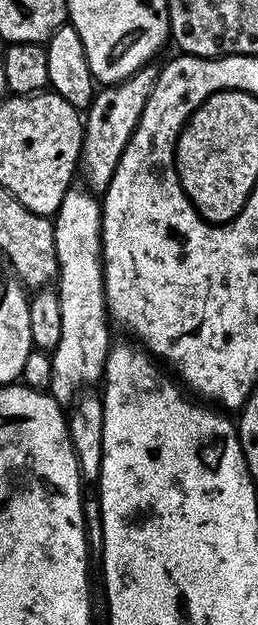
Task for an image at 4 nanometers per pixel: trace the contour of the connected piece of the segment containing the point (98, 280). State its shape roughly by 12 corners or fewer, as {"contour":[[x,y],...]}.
{"contour":[[66,191],[54,214],[62,335],[52,398],[73,400],[114,344],[101,198]]}

